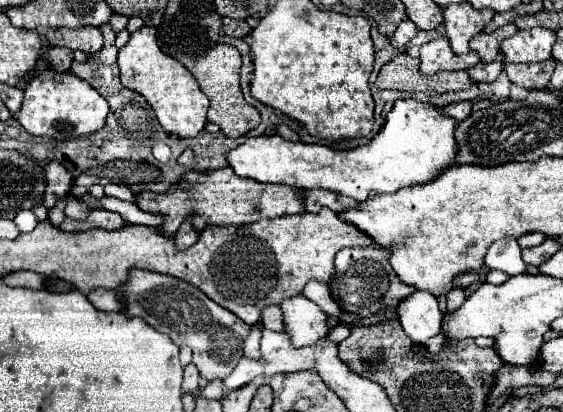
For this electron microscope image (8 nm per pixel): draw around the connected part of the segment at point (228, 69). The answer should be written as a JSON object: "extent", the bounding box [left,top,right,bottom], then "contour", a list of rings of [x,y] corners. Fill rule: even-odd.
{"extent":[180,44,260,138],"contour":[[[218,44],[214,50],[210,50],[208,54],[200,56],[200,58],[190,58],[180,54],[180,62],[196,76],[196,80],[200,82],[202,92],[210,98],[210,110],[208,110],[208,120],[218,124],[220,130],[228,136],[228,138],[238,138],[248,134],[252,128],[256,128],[260,124],[260,112],[250,106],[240,90],[240,68],[242,68],[242,58],[238,54],[238,50],[230,44]]]}

